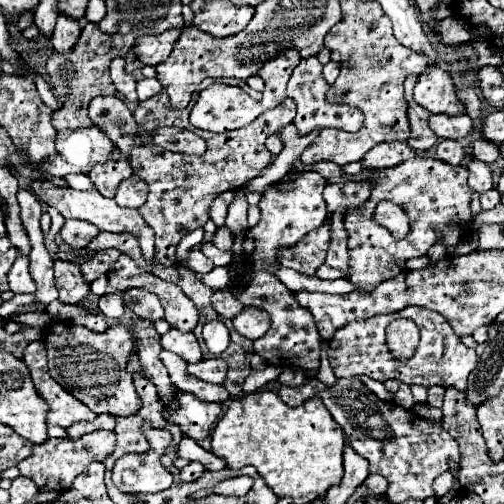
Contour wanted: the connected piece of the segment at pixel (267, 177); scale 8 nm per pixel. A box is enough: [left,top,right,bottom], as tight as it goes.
[242,124,318,194]

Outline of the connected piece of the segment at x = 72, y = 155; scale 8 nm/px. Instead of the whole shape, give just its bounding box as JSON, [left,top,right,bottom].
[42,126,114,178]

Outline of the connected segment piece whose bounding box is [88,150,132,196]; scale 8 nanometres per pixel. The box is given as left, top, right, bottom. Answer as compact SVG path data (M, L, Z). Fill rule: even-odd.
M116 150L114 156L108 158L106 164L96 164L88 176L94 184L94 188L100 192L100 194L112 194L116 192L116 184L122 180L122 178L128 178L132 174L132 168L130 168L130 162L126 160L126 156Z

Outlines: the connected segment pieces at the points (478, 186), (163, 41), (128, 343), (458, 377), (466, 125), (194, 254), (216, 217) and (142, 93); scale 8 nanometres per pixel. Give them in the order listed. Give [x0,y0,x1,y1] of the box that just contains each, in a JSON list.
[[468,160,494,192],[134,30,180,66],[44,322,142,416],[328,306,478,392],[430,114,472,140],[186,248,214,272],[210,192,236,226],[136,78,162,100]]

